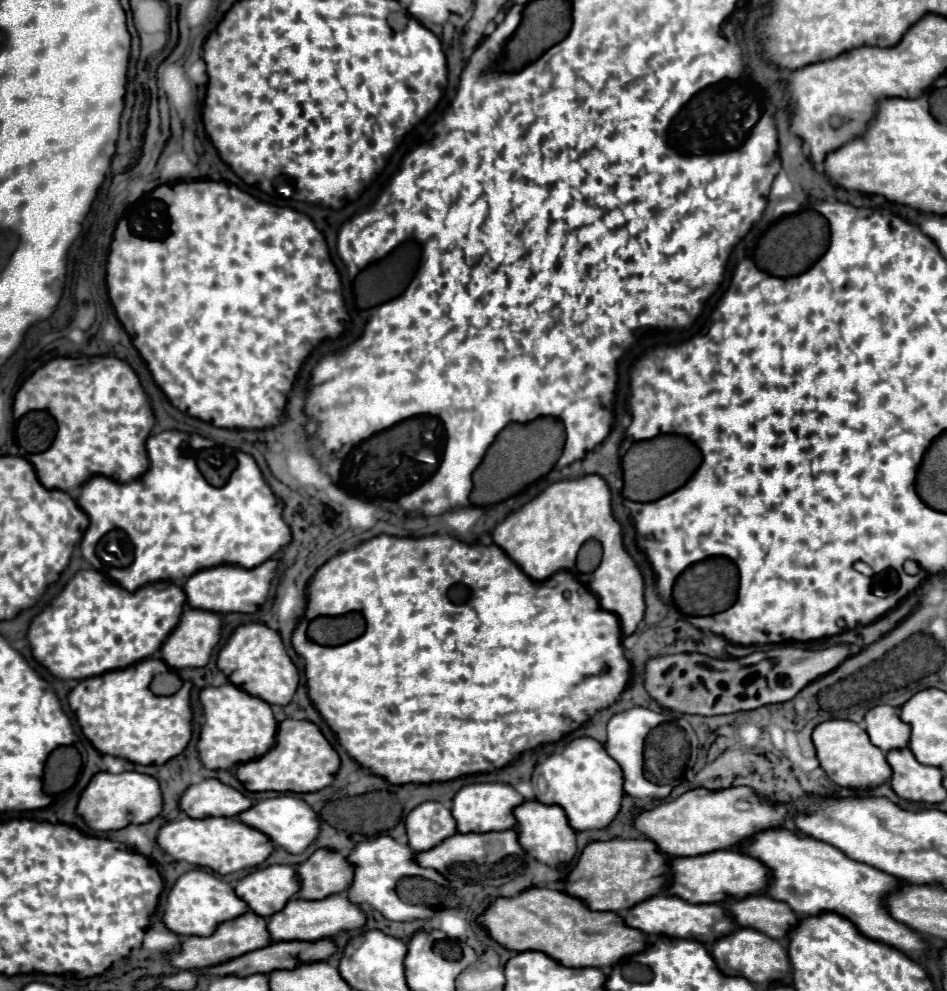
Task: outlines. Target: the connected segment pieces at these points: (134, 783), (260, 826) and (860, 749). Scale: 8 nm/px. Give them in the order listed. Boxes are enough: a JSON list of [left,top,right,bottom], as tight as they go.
[[77,772,161,832],[237,796,319,854],[813,720,891,788]]

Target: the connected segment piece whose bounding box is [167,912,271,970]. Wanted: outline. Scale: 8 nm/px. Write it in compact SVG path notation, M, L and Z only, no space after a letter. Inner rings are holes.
M245 912L239 918L221 922L211 936L205 936L205 938L189 936L189 938L185 938L181 942L181 948L177 952L171 952L167 956L167 960L177 970L195 970L195 968L201 970L201 968L207 968L207 966L213 966L213 964L219 964L219 962L227 962L231 958L237 958L241 954L247 954L251 950L267 946L271 942L271 938L269 938L269 932L267 932L265 924L267 924L265 918L261 918L253 912Z

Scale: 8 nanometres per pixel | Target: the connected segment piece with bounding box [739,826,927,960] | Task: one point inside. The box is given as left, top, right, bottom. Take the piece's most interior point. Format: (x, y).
(812, 876)

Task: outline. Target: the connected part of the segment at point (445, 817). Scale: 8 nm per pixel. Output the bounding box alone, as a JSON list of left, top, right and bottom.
[405,802,457,852]

